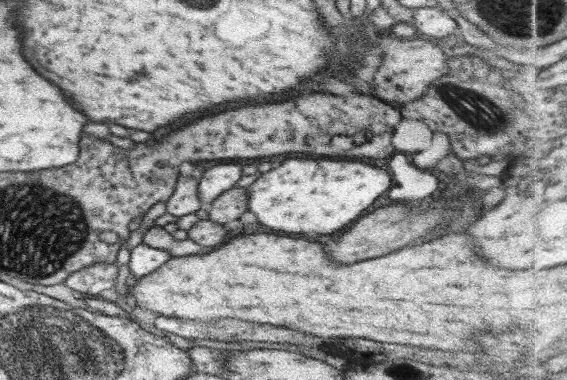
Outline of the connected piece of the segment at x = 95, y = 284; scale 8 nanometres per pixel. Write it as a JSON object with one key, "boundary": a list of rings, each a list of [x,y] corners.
{"boundary":[[[96,262],[72,272],[65,278],[63,284],[74,292],[97,297],[102,290],[110,290],[114,287],[116,272],[117,265],[114,262],[110,264]]]}

